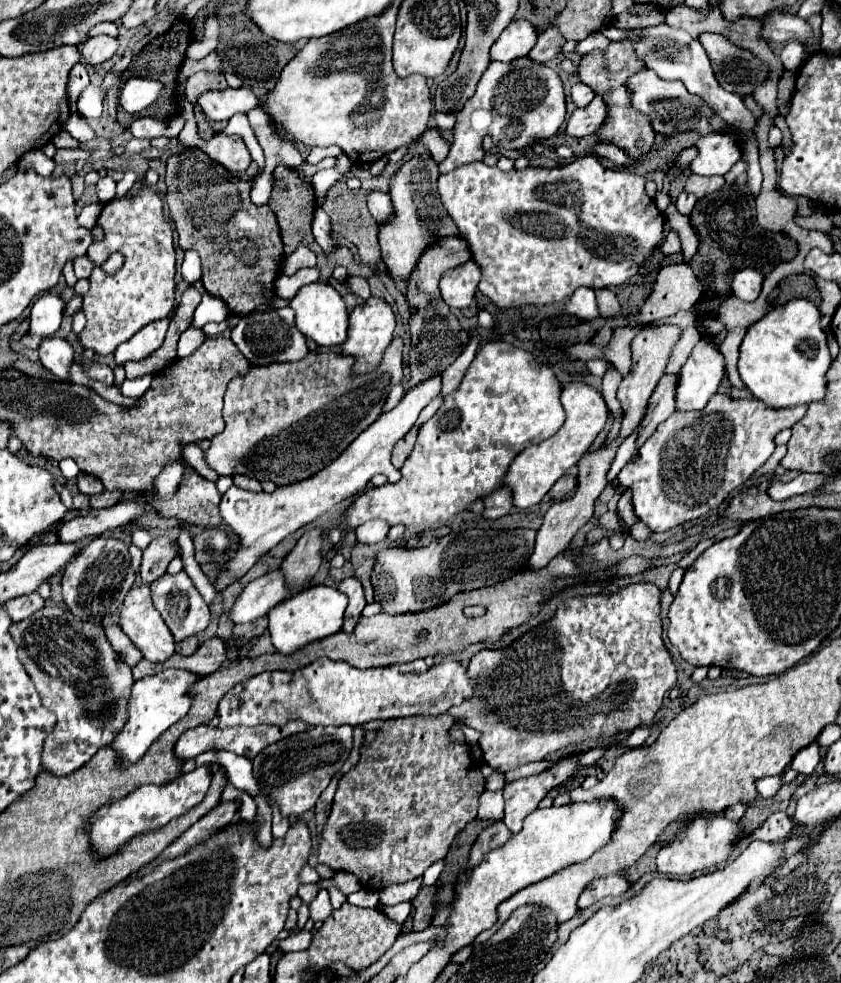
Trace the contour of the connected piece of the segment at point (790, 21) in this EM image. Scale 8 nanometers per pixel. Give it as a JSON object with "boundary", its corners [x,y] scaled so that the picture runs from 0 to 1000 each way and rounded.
{"boundary":[[[918,12],[913,18],[906,20],[906,33],[904,37],[913,43],[937,43],[937,41],[949,41],[956,45],[963,37],[966,31],[958,20],[930,12]]]}

